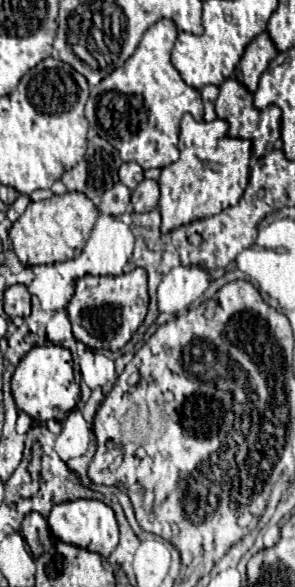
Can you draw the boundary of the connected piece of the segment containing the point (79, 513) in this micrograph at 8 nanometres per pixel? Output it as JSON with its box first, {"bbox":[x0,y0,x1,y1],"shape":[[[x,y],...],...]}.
{"bbox":[48,500,118,558],"shape":[[[76,500],[76,502],[68,502],[68,504],[58,504],[56,508],[52,508],[52,512],[48,516],[48,526],[50,526],[52,536],[58,538],[60,542],[96,552],[102,558],[108,558],[118,546],[116,516],[114,516],[112,508],[100,500]]]}

